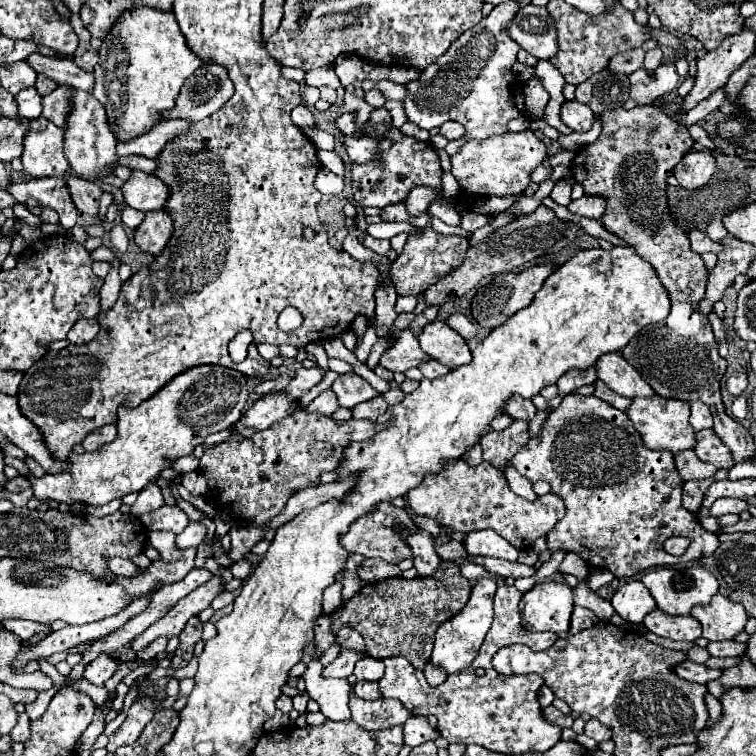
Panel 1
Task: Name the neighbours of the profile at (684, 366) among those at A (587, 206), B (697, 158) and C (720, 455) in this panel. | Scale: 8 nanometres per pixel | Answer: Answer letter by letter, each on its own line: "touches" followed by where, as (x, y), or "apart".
A: touches (603, 197)
B: touches (680, 159)
C: touches (724, 444)

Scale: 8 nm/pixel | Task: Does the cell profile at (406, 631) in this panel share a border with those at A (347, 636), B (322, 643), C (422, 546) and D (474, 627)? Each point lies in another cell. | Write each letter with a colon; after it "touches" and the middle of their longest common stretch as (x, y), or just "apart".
A: touches (357, 633)
B: touches (330, 626)
C: touches (433, 572)
D: touches (447, 620)

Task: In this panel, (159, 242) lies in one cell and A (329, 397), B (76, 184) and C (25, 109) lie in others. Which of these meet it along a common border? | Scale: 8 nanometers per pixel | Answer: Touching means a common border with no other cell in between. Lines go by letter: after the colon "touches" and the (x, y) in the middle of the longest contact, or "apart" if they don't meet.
A: apart
B: apart
C: apart

